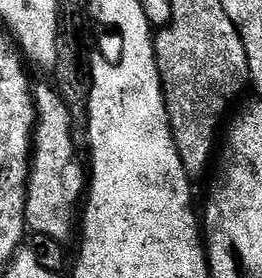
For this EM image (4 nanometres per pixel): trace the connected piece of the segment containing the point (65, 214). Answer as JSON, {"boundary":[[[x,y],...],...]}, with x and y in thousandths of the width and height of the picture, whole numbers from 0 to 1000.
{"boundary":[[[183,299],[126,320],[130,396],[137,442],[130,453],[130,500],[122,507],[122,572],[107,608],[99,655],[99,817],[118,838],[179,849],[202,863],[263,867],[267,845],[290,835],[290,777],[282,759],[302,759],[305,723],[321,705],[321,604],[298,594],[290,536],[275,511],[279,424],[267,388],[237,360],[218,327]]]}

